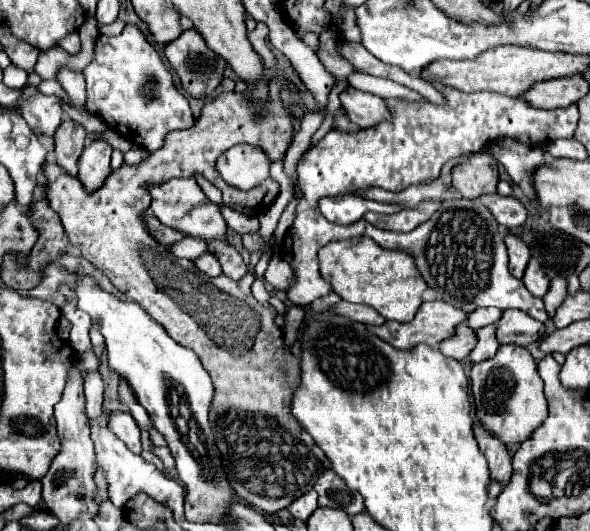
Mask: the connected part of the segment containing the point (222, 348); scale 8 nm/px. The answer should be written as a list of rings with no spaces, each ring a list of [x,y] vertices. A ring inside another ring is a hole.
[[[275,74],[269,78],[269,98],[257,100],[249,88],[245,92],[225,92],[219,94],[215,100],[203,106],[201,116],[197,118],[193,128],[187,130],[173,130],[165,138],[165,146],[143,160],[139,166],[123,164],[117,172],[113,172],[107,182],[93,194],[81,186],[81,182],[67,172],[61,172],[57,164],[43,164],[47,176],[47,198],[49,206],[61,216],[65,234],[69,242],[81,250],[81,256],[95,264],[107,278],[113,282],[117,290],[121,290],[129,300],[137,300],[141,306],[147,308],[149,316],[155,318],[159,324],[167,328],[167,334],[185,348],[191,348],[203,368],[209,372],[215,388],[215,400],[209,410],[209,422],[215,428],[215,442],[223,460],[223,468],[227,472],[227,480],[231,488],[247,500],[249,504],[265,510],[267,514],[277,514],[279,510],[287,508],[297,496],[313,490],[315,482],[331,468],[331,462],[323,454],[323,450],[315,444],[311,434],[295,420],[291,414],[291,398],[293,390],[299,384],[299,358],[291,356],[283,350],[283,332],[273,322],[275,308],[263,308],[251,294],[251,284],[255,280],[253,274],[243,276],[239,282],[229,280],[227,276],[211,278],[195,268],[191,260],[175,258],[163,244],[159,244],[147,230],[143,222],[143,214],[151,206],[151,196],[143,190],[147,182],[167,182],[171,178],[189,178],[195,172],[203,174],[211,184],[215,184],[223,192],[223,202],[237,212],[247,216],[259,216],[265,212],[271,202],[279,194],[279,184],[267,178],[255,190],[237,190],[235,186],[225,184],[221,174],[215,168],[217,158],[235,144],[251,144],[261,148],[269,160],[281,160],[293,140],[293,124],[295,116],[287,110],[281,90],[289,88],[293,94],[299,96],[297,86],[285,78],[283,74]]]

